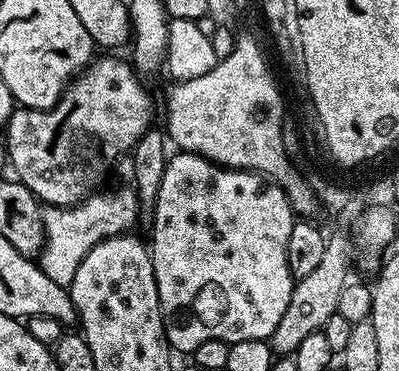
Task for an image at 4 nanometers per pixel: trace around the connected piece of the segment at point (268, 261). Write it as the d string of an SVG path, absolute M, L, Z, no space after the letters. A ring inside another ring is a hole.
M179 150L167 161L167 169L161 178L161 190L157 190L153 215L155 217L151 220L149 251L153 262L153 274L157 282L159 308L163 311L163 329L167 335L168 345L176 353L193 354L197 346L201 346L201 342L210 340L224 340L229 345L246 340L270 341L273 330L277 330L277 322L281 322L281 314L285 314L285 306L289 306L289 298L293 294L296 282L296 277L292 276L289 270L287 255L289 254L289 234L293 234L297 216L291 211L291 203L287 201L282 188L258 172L248 172L241 168L224 168L195 152Z

